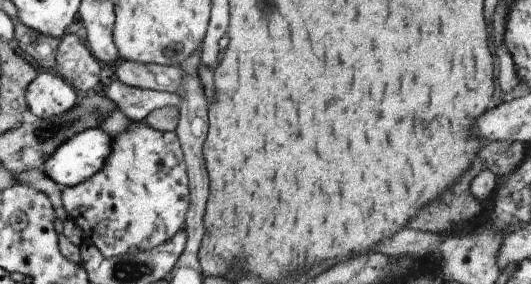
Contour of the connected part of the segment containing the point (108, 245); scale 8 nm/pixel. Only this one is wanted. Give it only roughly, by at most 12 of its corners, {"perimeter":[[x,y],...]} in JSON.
{"perimeter":[[130,122],[101,170],[61,187],[107,258],[184,227],[175,132]]}

